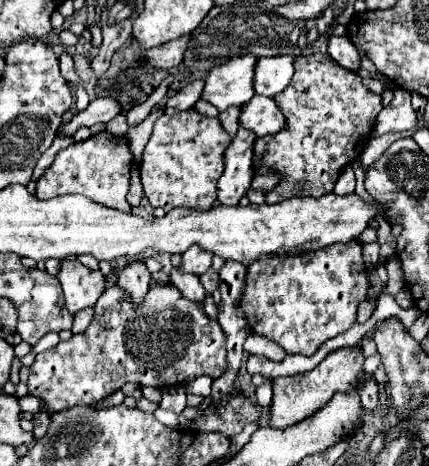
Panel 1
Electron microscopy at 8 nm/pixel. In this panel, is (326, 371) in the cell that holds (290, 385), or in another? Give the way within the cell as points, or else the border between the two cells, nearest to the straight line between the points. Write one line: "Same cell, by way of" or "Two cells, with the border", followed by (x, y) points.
Same cell, by way of (324, 374)

